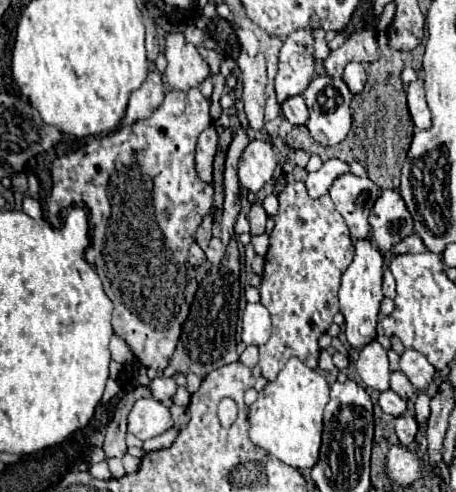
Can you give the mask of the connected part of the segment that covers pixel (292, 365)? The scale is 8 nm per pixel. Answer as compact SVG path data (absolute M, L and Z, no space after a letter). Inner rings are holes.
M292 357L278 373L276 381L260 391L258 399L250 405L250 439L270 455L296 469L310 469L318 461L322 439L322 411L328 403L330 387L316 369L306 367L300 359Z

